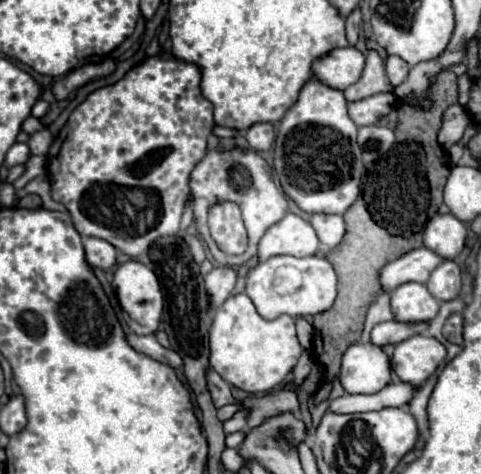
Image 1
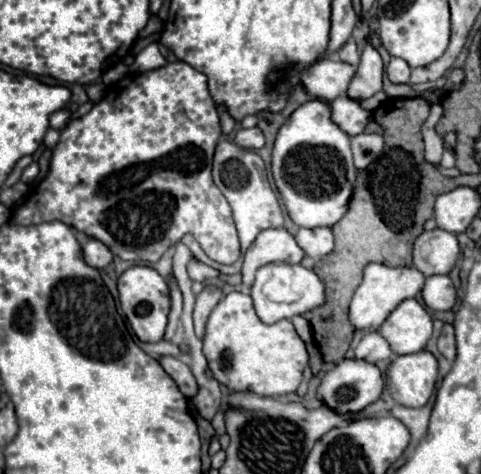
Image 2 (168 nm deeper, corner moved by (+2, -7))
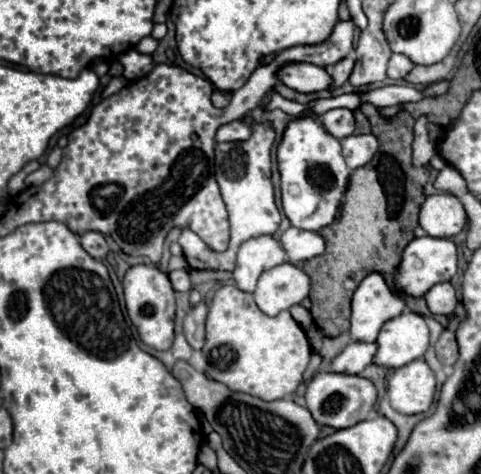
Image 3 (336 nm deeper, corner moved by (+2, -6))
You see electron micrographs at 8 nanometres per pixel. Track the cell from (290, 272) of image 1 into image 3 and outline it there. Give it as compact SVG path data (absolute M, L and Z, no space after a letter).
M292 263L276 265L258 279L254 299L262 313L276 317L280 311L300 305L310 295L310 277Z

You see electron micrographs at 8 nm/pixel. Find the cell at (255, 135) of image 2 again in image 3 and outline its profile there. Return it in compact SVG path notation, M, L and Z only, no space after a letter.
M232 121L218 129L216 141L246 141L246 139L250 139L250 135L252 135L252 129L246 123Z

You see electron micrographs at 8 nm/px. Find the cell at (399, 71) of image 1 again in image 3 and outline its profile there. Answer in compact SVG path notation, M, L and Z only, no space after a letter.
M392 53L390 63L388 63L388 77L396 79L396 81L402 81L412 71L412 67L414 67L414 63L406 55Z

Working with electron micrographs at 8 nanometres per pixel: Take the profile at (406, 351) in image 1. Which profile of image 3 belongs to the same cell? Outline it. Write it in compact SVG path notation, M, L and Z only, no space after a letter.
M420 357L410 361L404 367L392 369L388 375L388 397L396 411L404 415L424 413L430 409L434 391L436 391L436 377L428 363Z

